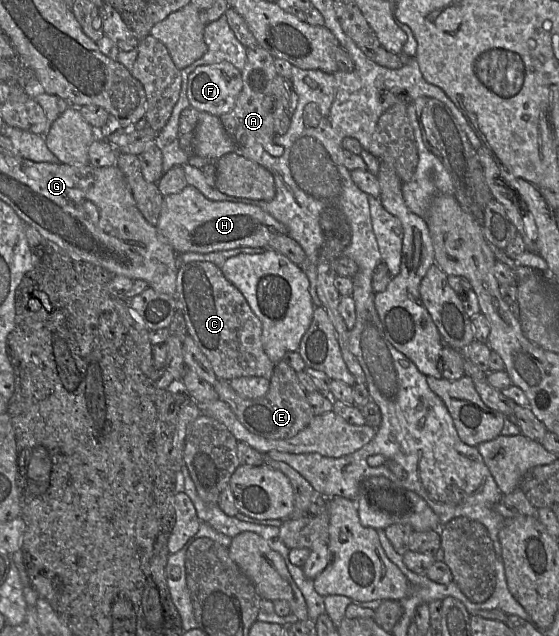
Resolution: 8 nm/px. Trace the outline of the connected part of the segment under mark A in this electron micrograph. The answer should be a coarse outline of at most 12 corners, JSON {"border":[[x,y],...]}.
{"border":[[247,51],[243,86],[220,121],[239,148],[273,157],[274,57]]}

